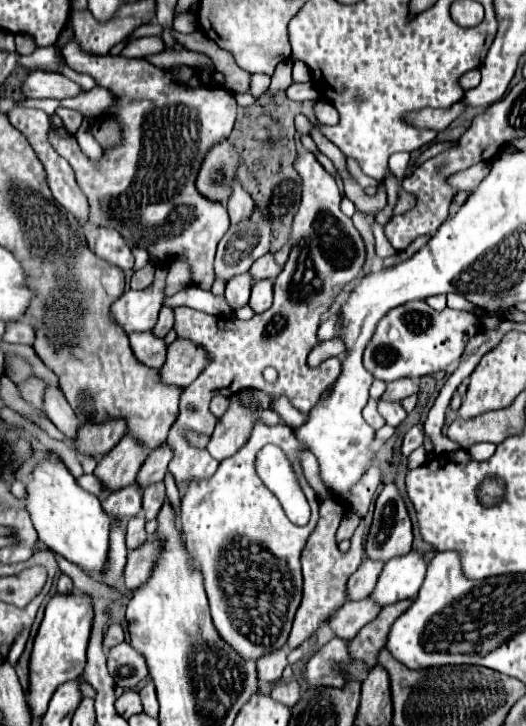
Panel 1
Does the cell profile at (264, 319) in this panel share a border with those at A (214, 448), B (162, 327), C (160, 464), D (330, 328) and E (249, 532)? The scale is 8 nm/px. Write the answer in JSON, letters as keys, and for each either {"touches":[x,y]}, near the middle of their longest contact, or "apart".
{"A":{"touches":[211,455]},"B":{"touches":[174,317]},"C":{"touches":[173,455]},"D":{"touches":[317,331]},"E":{"touches":[202,480]}}

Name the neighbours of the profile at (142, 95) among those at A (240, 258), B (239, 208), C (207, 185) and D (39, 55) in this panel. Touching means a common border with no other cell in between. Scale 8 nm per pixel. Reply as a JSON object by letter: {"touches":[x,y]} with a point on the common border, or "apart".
{"A":{"touches":[216,251]},"B":{"touches":[228,214]},"C":{"touches":[198,172]},"D":{"touches":[60,56]}}

